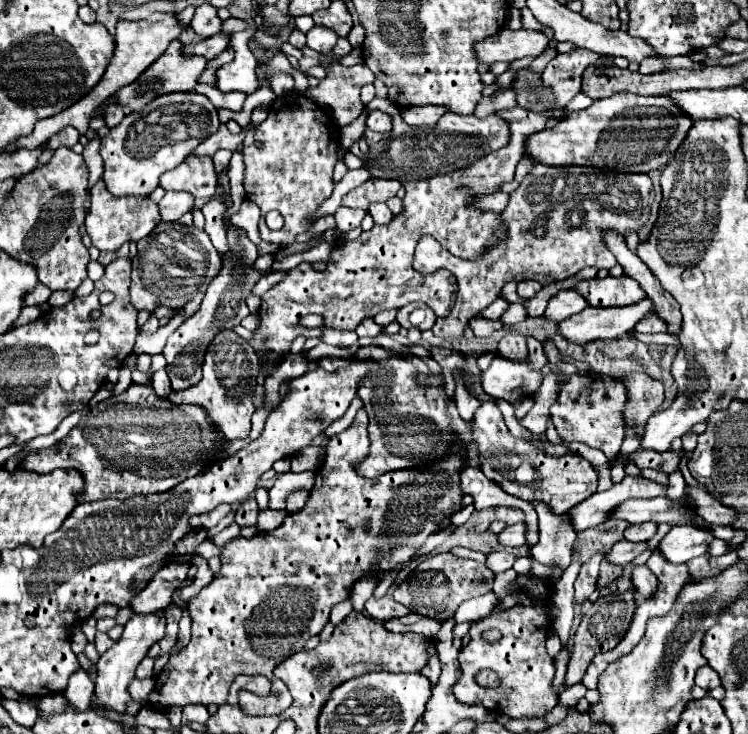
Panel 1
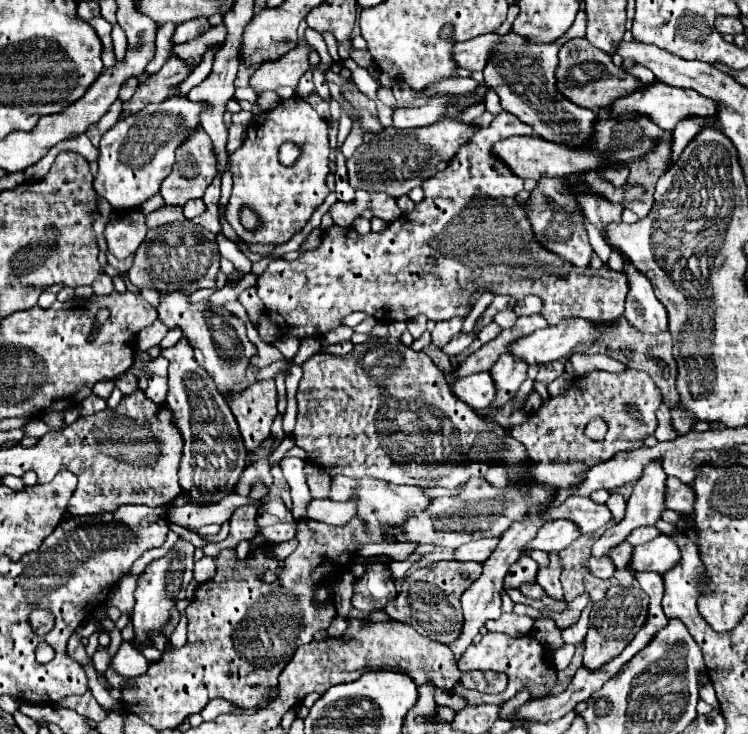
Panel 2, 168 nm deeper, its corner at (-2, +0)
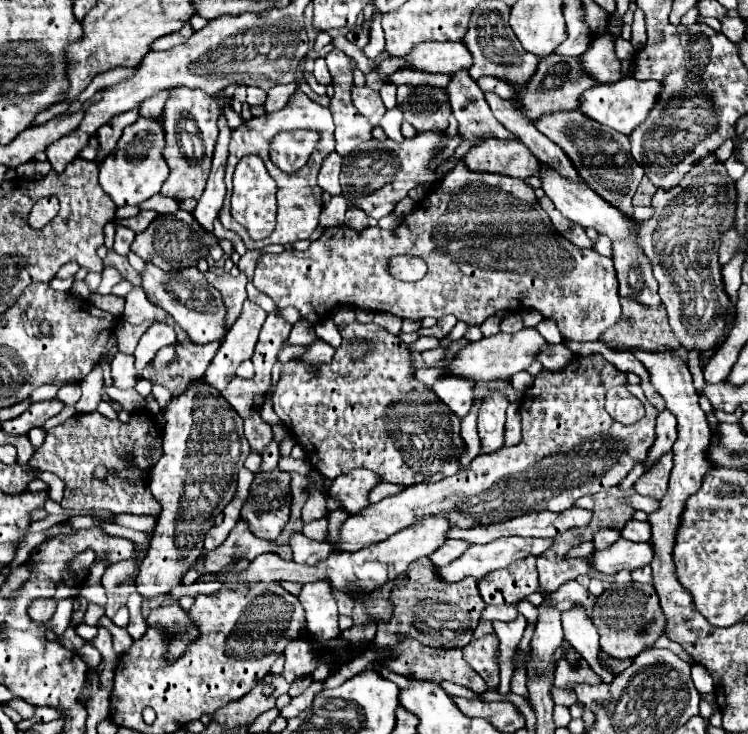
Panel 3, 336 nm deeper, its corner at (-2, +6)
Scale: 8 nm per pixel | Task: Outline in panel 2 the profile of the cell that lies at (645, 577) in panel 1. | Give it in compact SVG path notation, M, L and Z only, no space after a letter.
M620 543L618 547L614 547L614 549L608 553L608 557L614 561L616 569L634 573L634 571L630 571L630 551L634 551L634 547L632 547L630 543Z

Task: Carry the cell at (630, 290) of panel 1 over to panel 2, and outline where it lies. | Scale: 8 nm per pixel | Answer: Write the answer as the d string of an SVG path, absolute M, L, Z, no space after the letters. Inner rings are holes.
M500 111L490 127L480 129L468 145L464 145L450 165L438 175L422 183L424 199L414 207L412 215L402 215L388 229L366 237L356 233L352 227L338 227L322 233L322 243L318 249L300 253L298 259L286 261L278 259L268 265L268 269L258 279L258 297L262 299L270 319L280 327L282 335L294 335L304 339L314 335L324 335L330 329L342 325L342 319L354 311L364 311L378 321L408 321L424 313L432 321L446 321L452 317L464 317L468 313L468 299L474 289L488 289L498 295L514 295L518 301L526 295L538 295L544 301L542 315L550 325L566 317L584 317L590 321L616 321L624 313L626 301L626 275L602 267L600 271L586 267L572 267L570 263L558 259L542 249L530 229L530 223L522 207L514 197L524 189L522 179L506 167L500 159L494 159L492 145L504 137L512 135L534 135L528 123L514 119L514 115ZM428 257L436 257L438 265L428 265Z

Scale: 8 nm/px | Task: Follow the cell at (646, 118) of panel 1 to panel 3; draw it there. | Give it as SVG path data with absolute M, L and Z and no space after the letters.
M486 139L464 155L466 167L478 173L502 173L516 179L526 179L538 173L540 161L526 149L522 141Z

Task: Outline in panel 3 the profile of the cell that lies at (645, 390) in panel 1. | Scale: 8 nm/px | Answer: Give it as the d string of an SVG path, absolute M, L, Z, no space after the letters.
M600 353L574 357L566 369L556 373L542 369L534 377L532 393L526 389L520 399L522 441L518 445L476 457L470 471L458 471L436 483L424 481L410 485L398 495L350 515L340 527L336 549L354 553L386 541L424 515L446 515L450 523L468 529L480 523L514 519L532 511L562 513L570 509L576 499L618 485L636 463L646 461L646 453L656 437L654 421L658 411L646 401L640 387L630 387L632 395L644 403L646 415L634 425L622 425L610 419L604 409L604 395L616 385L626 385L626 375Z

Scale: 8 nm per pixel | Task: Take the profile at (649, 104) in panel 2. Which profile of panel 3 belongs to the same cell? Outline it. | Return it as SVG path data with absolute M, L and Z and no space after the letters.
M624 77L616 81L614 85L594 85L588 91L582 93L580 97L580 111L590 117L592 121L598 121L600 125L612 127L624 135L632 133L634 127L638 127L648 113L652 111L658 93L662 85L658 81L636 81L634 77Z

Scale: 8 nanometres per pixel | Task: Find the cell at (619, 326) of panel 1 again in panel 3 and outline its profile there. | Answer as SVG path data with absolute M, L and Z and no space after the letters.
M522 329L518 333L506 335L498 333L494 337L484 337L476 343L468 343L458 351L458 355L444 367L444 371L452 377L466 377L470 381L494 381L494 379L510 379L518 371L526 371L530 363L536 359L536 353L540 347L544 347L546 341L536 329Z

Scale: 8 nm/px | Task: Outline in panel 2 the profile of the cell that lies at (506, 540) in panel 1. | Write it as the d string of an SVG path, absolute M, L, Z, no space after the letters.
M498 537L470 541L470 543L466 543L466 545L462 545L462 547L456 549L454 559L456 561L476 561L476 563L484 563L492 555L494 547L498 547Z

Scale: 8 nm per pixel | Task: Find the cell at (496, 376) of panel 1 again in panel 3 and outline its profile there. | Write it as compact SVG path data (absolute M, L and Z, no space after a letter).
M442 377L432 385L432 389L436 397L440 397L442 403L448 405L454 415L464 417L470 411L474 381L458 379L458 377Z

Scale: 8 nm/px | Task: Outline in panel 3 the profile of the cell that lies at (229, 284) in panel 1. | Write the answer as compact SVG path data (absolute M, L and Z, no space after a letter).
M204 381L190 383L180 397L174 397L164 411L164 419L164 453L152 467L148 481L162 511L158 515L158 527L150 539L148 555L142 561L136 579L136 589L144 599L166 595L172 587L180 585L182 575L200 557L204 535L214 525L214 517L232 501L238 471L248 457L242 417L230 409L230 403L218 389Z

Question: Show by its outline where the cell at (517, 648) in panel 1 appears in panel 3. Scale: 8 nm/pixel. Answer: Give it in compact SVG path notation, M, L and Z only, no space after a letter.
M486 635L482 639L472 639L462 651L464 651L464 659L488 683L488 689L498 689L500 677L498 677L498 665L494 661L494 653L498 651L498 637Z

